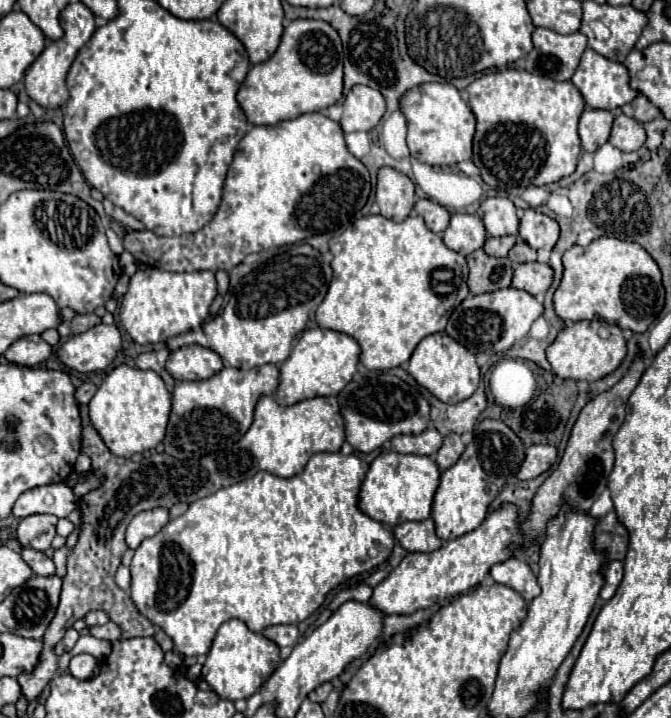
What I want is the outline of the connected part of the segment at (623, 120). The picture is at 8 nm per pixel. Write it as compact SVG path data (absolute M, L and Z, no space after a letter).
M618 114L614 118L608 140L612 146L620 148L622 152L634 152L644 144L644 140L646 140L646 132L634 118L628 118L626 114Z

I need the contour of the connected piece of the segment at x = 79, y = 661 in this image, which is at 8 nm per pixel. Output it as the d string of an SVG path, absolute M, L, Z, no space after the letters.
M78 654L70 660L70 674L74 678L88 680L88 678L96 676L96 672L98 672L98 662L96 662L96 658L90 658L90 654Z

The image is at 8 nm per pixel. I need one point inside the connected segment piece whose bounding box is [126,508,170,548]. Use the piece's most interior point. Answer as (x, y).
(146, 524)

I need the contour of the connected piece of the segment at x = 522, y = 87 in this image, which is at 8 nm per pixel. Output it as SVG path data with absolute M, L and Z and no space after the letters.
M506 68L484 74L468 88L468 104L476 116L474 156L482 180L492 188L544 186L570 176L580 156L578 118L584 98L572 82L556 82L526 70Z

